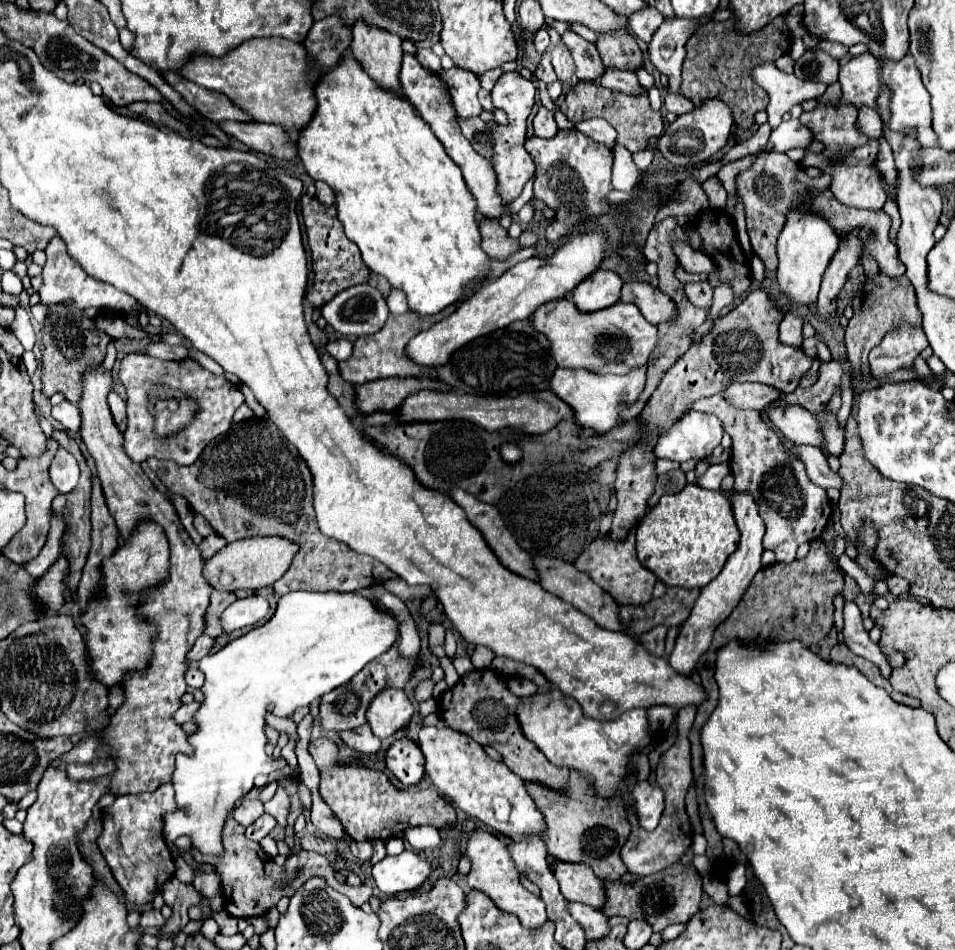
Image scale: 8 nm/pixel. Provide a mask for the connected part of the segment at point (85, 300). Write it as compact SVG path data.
M53 237L51 243L47 245L47 263L43 267L43 285L39 289L39 297L43 305L55 305L55 303L73 303L77 307L105 307L105 309L113 309L113 311L139 311L137 301L131 295L125 295L123 291L119 291L117 287L97 281L91 275L87 275L83 271L83 267L79 267L79 263L75 263L75 259L71 259L67 255L67 245L63 243L61 237Z

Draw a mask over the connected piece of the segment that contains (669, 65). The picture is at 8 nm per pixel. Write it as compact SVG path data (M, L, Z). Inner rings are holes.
M701 17L697 21L691 19L667 19L653 41L649 43L649 59L651 63L669 77L669 93L681 95L681 63L685 57L685 43L699 29L699 25L707 23L709 17Z

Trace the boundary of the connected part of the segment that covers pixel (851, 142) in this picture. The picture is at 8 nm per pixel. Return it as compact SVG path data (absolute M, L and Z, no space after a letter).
M819 103L815 111L803 113L801 123L809 125L815 139L827 145L825 155L837 157L855 147L867 144L868 138L857 129L857 111L847 103L839 103L839 107Z

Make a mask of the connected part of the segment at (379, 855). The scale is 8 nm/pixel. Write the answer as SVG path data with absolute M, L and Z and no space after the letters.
M383 839L371 841L371 845L373 845L373 855L371 855L371 861L369 861L369 865L375 865L375 863L379 863L379 859L383 859L383 857L387 855L387 851L385 851L385 843L387 843L387 841L383 841Z

